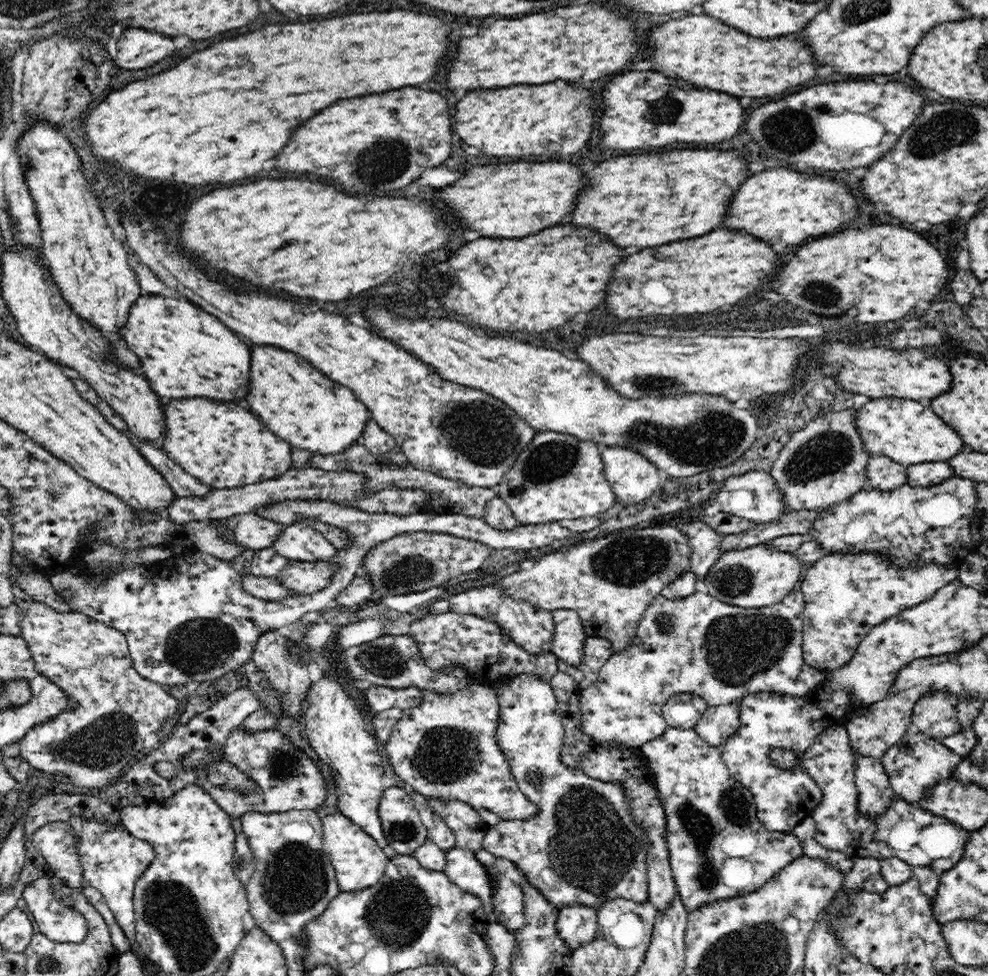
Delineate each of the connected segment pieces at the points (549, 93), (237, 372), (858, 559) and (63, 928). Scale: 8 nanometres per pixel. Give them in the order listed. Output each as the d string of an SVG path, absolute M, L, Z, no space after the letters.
M554 82L554 84L540 84L540 86L512 86L512 88L500 88L500 90L478 90L466 94L454 110L454 132L458 138L468 144L476 146L480 152L496 158L522 158L522 156L570 156L576 154L586 140L590 138L590 132L594 130L594 103L588 90L578 90L566 82Z
M152 295L151 297L142 296L140 300L136 301L136 304L132 307L130 312L130 320L126 324L126 329L123 330L124 338L128 341L130 348L136 352L142 359L142 364L145 370L144 378L150 381L152 388L155 389L157 395L165 401L184 400L203 398L216 401L218 403L236 403L237 400L247 398L251 389L251 366L252 366L252 351L248 347L248 344L244 340L240 340L236 333L226 327L217 317L214 317L211 313L205 312L202 308L193 306L193 303L186 301L180 301L172 297L163 297L162 295Z
M834 553L808 568L801 589L806 601L803 612L804 661L830 671L847 664L871 628L928 599L938 588L958 577L957 569L921 564L919 569L894 569L880 555Z
M49 876L24 889L23 898L35 916L40 931L56 942L78 943L89 932L86 915L68 909L50 891Z

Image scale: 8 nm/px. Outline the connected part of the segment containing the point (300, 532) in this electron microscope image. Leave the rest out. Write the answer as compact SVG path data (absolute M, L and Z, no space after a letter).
M292 524L273 544L274 550L289 561L332 564L337 548L304 524Z

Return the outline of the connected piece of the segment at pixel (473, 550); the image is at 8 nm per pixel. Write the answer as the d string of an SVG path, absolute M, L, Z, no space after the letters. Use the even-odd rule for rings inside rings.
M429 530L400 532L392 538L380 541L360 560L364 567L364 579L370 583L374 597L400 596L412 592L424 592L434 586L445 586L452 578L468 578L472 571L478 570L490 547L481 542L474 542L448 534Z

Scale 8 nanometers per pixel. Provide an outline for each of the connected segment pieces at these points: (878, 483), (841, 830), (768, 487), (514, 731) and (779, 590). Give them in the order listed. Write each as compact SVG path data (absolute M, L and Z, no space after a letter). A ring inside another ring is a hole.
M875 455L870 460L868 476L870 488L893 490L909 483L909 466L888 456Z
M846 728L826 731L819 736L814 744L804 750L786 746L774 747L770 749L769 757L774 766L792 772L802 772L814 779L820 785L820 789L824 791L826 796L824 796L823 802L815 808L814 814L811 816L815 827L813 838L820 846L830 851L842 853L852 860L864 856L875 856L882 861L896 857L907 862L912 868L926 867L937 873L948 872L961 861L965 853L969 831L960 832L959 844L956 844L956 850L950 858L929 860L924 855L924 850L918 848L918 851L910 852L912 846L918 844L918 842L914 842L914 836L918 836L918 830L922 831L923 828L926 828L924 809L920 810L920 807L902 799L897 793L884 809L867 812L862 808L860 790L858 790L855 779L853 748ZM902 820L904 820L906 830L902 834L894 834L894 842L892 842L890 830L896 828L898 824L902 824Z
M748 471L743 475L733 476L719 485L717 501L722 512L746 519L750 523L766 524L777 521L782 514L788 514L789 506L785 503L785 496L777 484L776 479L768 471Z
M522 676L516 678L514 682L508 685L498 687L497 690L499 704L499 720L496 730L496 744L500 747L500 751L504 753L506 760L511 768L511 773L516 779L516 783L520 791L526 796L526 799L536 807L536 812L532 816L524 816L524 818L512 818L510 820L500 820L496 824L489 825L488 830L483 836L483 847L496 856L508 857L514 860L518 868L525 874L554 904L564 906L564 904L574 904L581 902L586 906L597 907L610 898L629 898L630 900L646 900L649 898L647 868L646 868L646 839L642 829L632 821L632 815L628 811L628 803L622 793L621 787L616 784L606 784L599 780L586 776L582 771L565 765L560 760L560 748L563 744L564 728L561 722L558 701L553 694L550 684L537 680L532 676Z
M763 544L737 551L726 551L721 553L716 564L710 569L708 576L701 583L700 588L704 589L706 593L715 596L718 600L735 607L745 609L766 608L773 604L778 604L794 591L796 582L802 576L802 570L800 569L802 565L798 557L793 553L776 551Z

